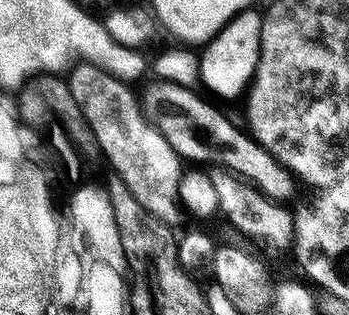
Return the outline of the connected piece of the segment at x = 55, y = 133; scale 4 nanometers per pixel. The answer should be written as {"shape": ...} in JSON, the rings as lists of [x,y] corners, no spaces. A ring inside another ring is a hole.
{"shape":[[[39,73],[22,86],[16,96],[18,96],[17,117],[45,135],[49,149],[51,151],[54,149],[62,157],[68,177],[80,177],[82,162],[78,159],[78,145],[90,138],[90,129],[87,128],[84,116],[80,112],[80,104],[76,104],[76,99],[72,97],[69,81],[57,73]]]}

